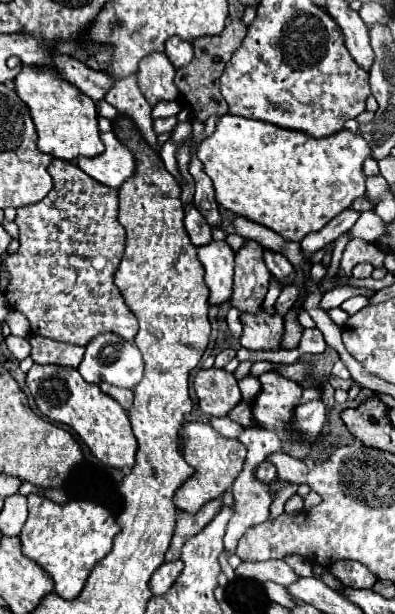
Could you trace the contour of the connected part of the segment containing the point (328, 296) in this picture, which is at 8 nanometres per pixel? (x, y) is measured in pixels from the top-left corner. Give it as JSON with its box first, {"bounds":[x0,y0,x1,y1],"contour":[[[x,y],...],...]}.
{"bounds":[320,286,376,310],"contour":[[[336,286],[334,290],[330,290],[330,292],[324,294],[324,298],[322,298],[320,304],[322,304],[324,310],[330,310],[330,308],[336,308],[336,306],[340,306],[342,302],[346,302],[348,298],[358,296],[358,294],[362,294],[362,296],[374,296],[376,290],[368,290],[368,288],[354,288],[354,286]]]}

